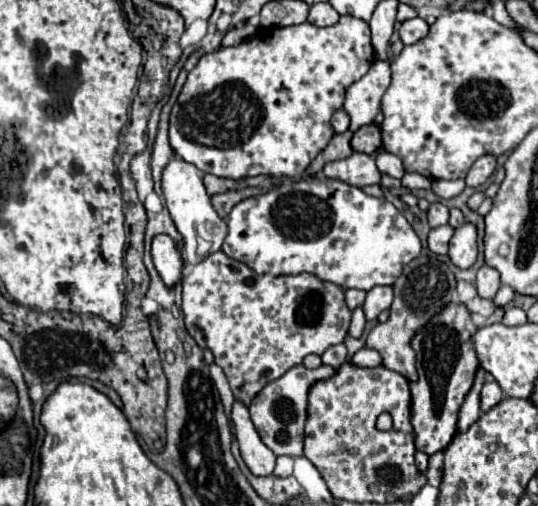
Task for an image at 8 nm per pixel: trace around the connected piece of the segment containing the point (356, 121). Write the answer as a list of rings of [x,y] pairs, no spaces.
[[[388,53],[388,61],[376,59],[368,69],[368,73],[346,89],[344,111],[350,115],[352,133],[358,131],[362,125],[374,123],[380,111],[382,95],[390,85],[390,59],[392,59],[390,53]]]

